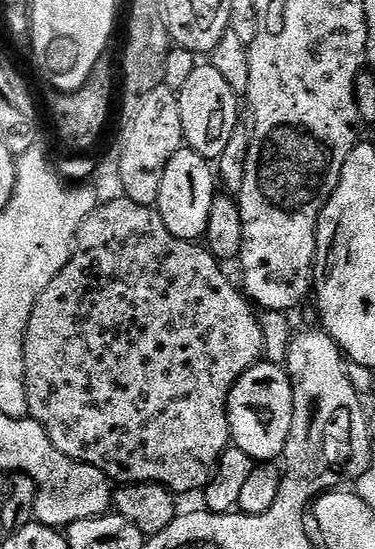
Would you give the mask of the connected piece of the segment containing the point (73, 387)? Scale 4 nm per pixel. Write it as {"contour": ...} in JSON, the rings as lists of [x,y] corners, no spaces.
{"contour":[[[117,196],[114,202],[105,202],[96,207],[93,213],[85,218],[85,223],[79,228],[77,240],[73,248],[73,254],[69,257],[69,263],[59,272],[59,276],[55,276],[55,280],[51,280],[51,284],[42,286],[41,294],[35,300],[35,308],[29,317],[27,324],[27,332],[25,333],[25,343],[23,344],[23,364],[25,365],[25,395],[27,396],[27,404],[29,405],[28,417],[34,418],[41,427],[47,432],[47,436],[51,440],[51,444],[55,444],[55,448],[59,452],[63,452],[63,456],[67,456],[76,462],[83,464],[91,464],[91,468],[99,468],[99,472],[103,472],[106,478],[117,484],[132,484],[135,482],[154,482],[160,486],[166,486],[168,490],[172,490],[174,495],[186,494],[192,490],[204,490],[209,485],[209,481],[213,479],[213,471],[217,469],[218,462],[221,461],[221,453],[230,445],[231,439],[229,436],[229,417],[227,416],[227,408],[225,403],[229,400],[228,389],[209,390],[213,386],[213,381],[217,378],[217,373],[220,372],[221,366],[217,361],[221,358],[221,345],[224,342],[242,342],[245,347],[242,348],[241,354],[246,358],[246,363],[253,364],[264,355],[265,341],[263,340],[263,332],[261,331],[261,323],[259,314],[251,305],[248,298],[233,282],[224,274],[222,263],[218,262],[204,245],[184,242],[182,238],[171,236],[171,232],[167,232],[167,228],[163,224],[161,215],[157,213],[152,206],[140,206],[135,204],[124,196]]]}

